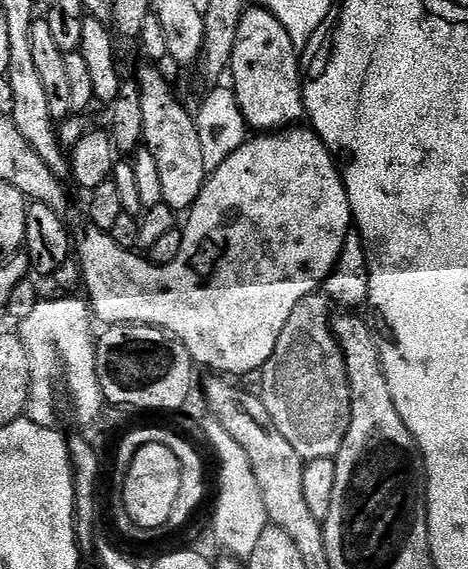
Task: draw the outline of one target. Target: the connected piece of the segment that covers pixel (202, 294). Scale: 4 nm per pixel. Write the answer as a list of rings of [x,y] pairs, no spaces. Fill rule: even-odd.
[[[296,127],[283,135],[256,135],[244,142],[218,171],[212,173],[204,183],[204,189],[196,204],[187,214],[188,225],[184,229],[184,242],[178,259],[169,265],[153,265],[151,261],[139,252],[123,249],[114,243],[111,233],[104,233],[101,229],[88,227],[84,238],[78,241],[78,257],[80,253],[80,269],[84,272],[84,285],[88,288],[86,294],[90,308],[97,322],[104,321],[109,325],[152,325],[155,329],[163,329],[171,333],[181,345],[187,349],[193,362],[197,366],[205,365],[213,369],[216,375],[232,375],[228,373],[252,373],[263,370],[264,364],[274,355],[274,347],[278,347],[278,339],[282,335],[282,327],[286,327],[286,319],[290,319],[290,311],[298,307],[302,299],[313,296],[332,276],[341,260],[340,252],[344,249],[344,240],[348,237],[348,228],[354,225],[352,204],[344,186],[341,166],[337,158],[324,146],[324,140],[316,136],[311,128]]]

